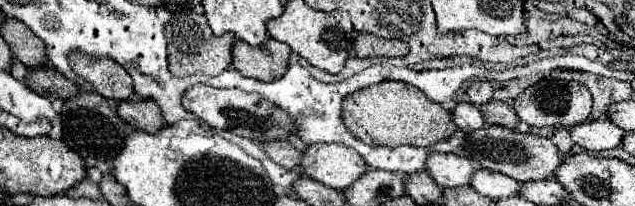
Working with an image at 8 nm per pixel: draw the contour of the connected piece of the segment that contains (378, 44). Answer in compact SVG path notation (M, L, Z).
M360 33L354 41L354 51L358 57L404 57L408 55L408 45L404 41L390 41L378 35Z

